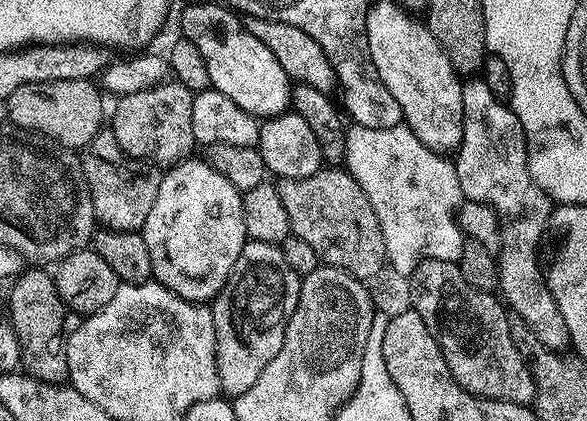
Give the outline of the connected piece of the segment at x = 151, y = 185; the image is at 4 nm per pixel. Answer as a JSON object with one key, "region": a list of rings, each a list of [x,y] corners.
{"region":[[[109,128],[99,132],[81,151],[80,157],[88,192],[92,196],[95,219],[101,225],[103,222],[106,225],[103,227],[110,232],[141,231],[144,220],[148,220],[148,212],[152,212],[152,204],[160,188],[162,174],[159,167],[135,160],[124,153],[113,130]]]}

